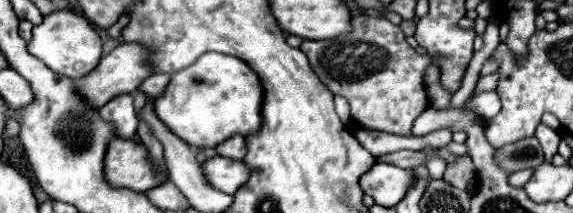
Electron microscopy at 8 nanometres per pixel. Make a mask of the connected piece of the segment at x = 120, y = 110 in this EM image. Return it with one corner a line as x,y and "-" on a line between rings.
118,95
110,103
106,103
100,109
100,115
104,121
112,123
116,129
116,135
122,139
132,139
138,129
138,119
132,103
132,95

